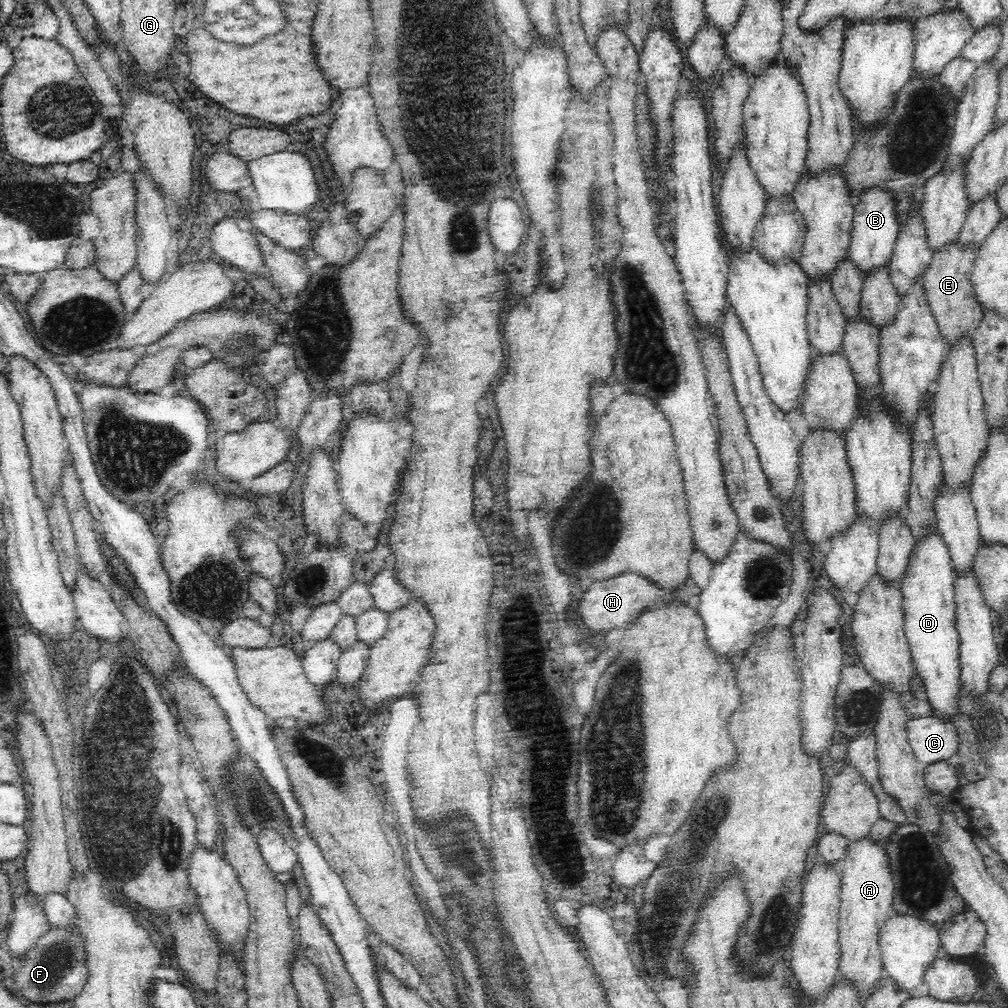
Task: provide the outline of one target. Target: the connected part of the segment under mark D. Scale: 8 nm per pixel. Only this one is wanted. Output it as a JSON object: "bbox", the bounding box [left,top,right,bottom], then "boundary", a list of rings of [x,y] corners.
{"bbox":[900,524,961,720],"boundary":[[[932,524],[928,532],[917,540],[908,555],[908,562],[900,582],[903,592],[903,607],[905,610],[905,635],[912,651],[915,671],[918,671],[926,684],[926,698],[932,706],[934,715],[942,719],[953,720],[952,716],[959,714],[956,706],[956,695],[961,687],[961,664],[959,655],[959,636],[955,627],[955,600],[953,582],[955,570],[948,546],[939,532],[938,524]]]}

